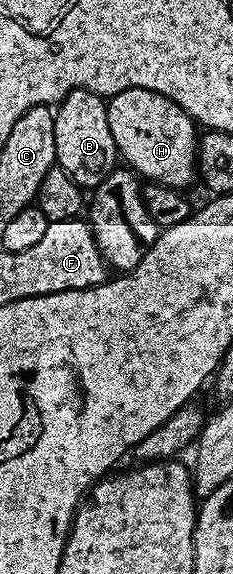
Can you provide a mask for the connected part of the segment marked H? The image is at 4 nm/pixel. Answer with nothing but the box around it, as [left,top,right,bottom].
[106,89,200,189]

